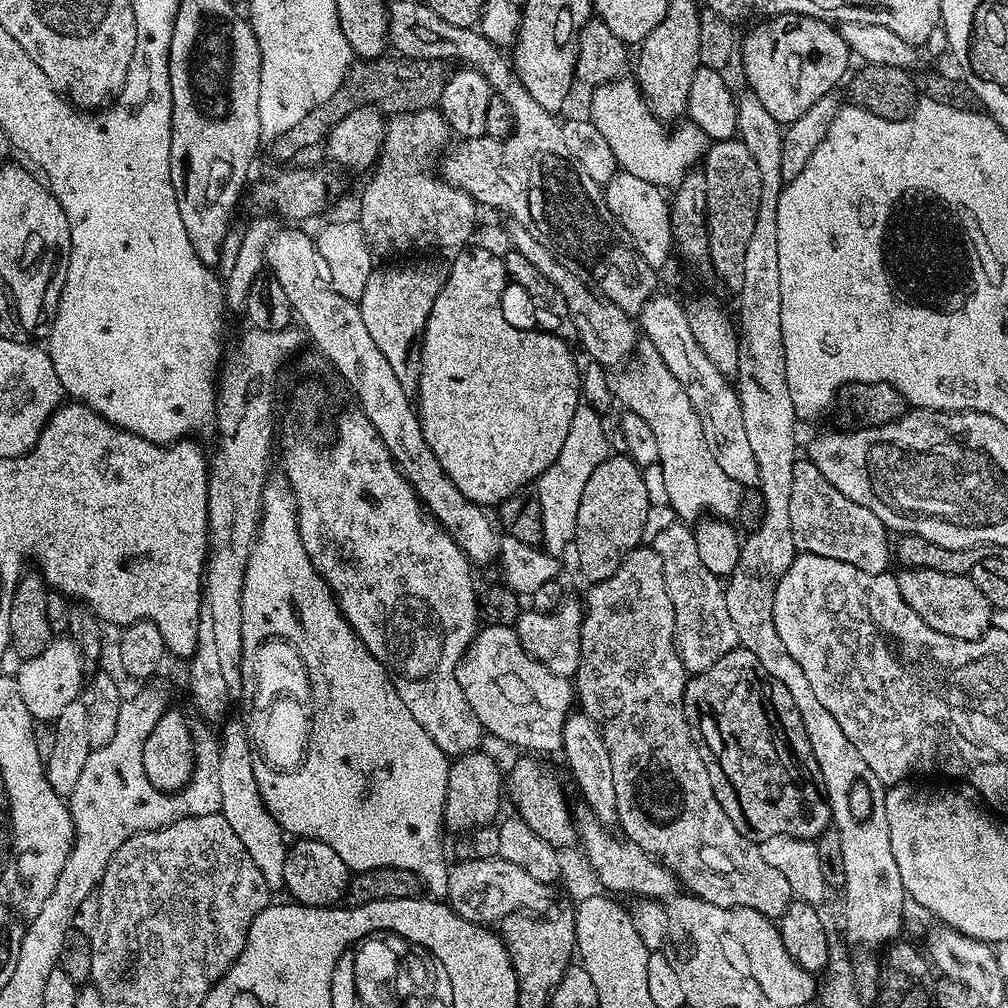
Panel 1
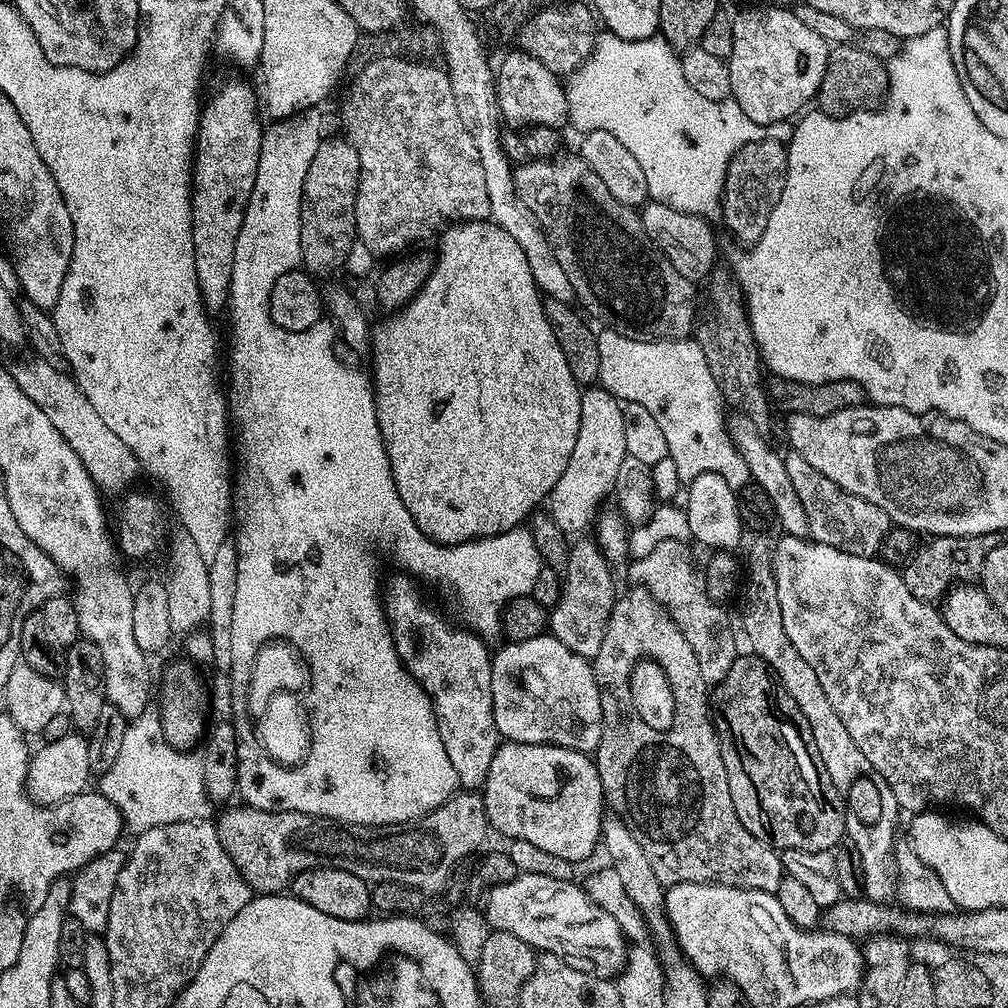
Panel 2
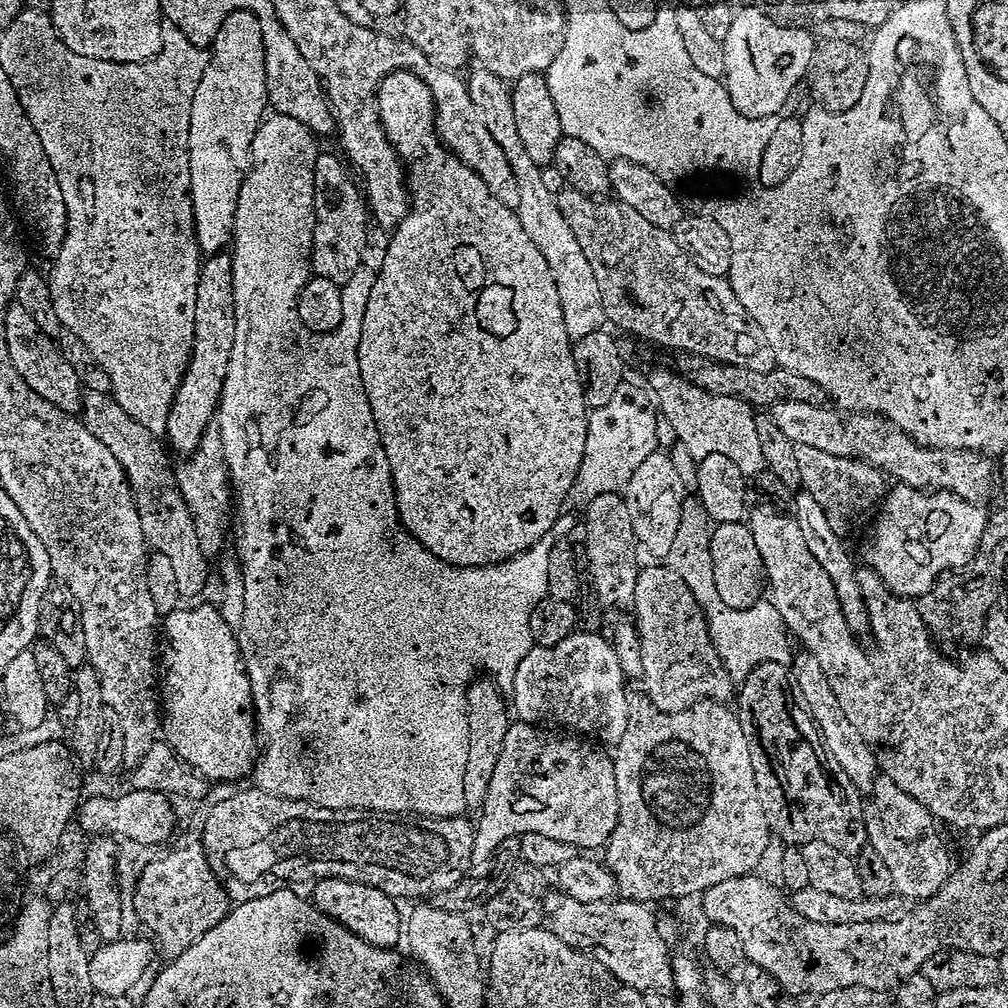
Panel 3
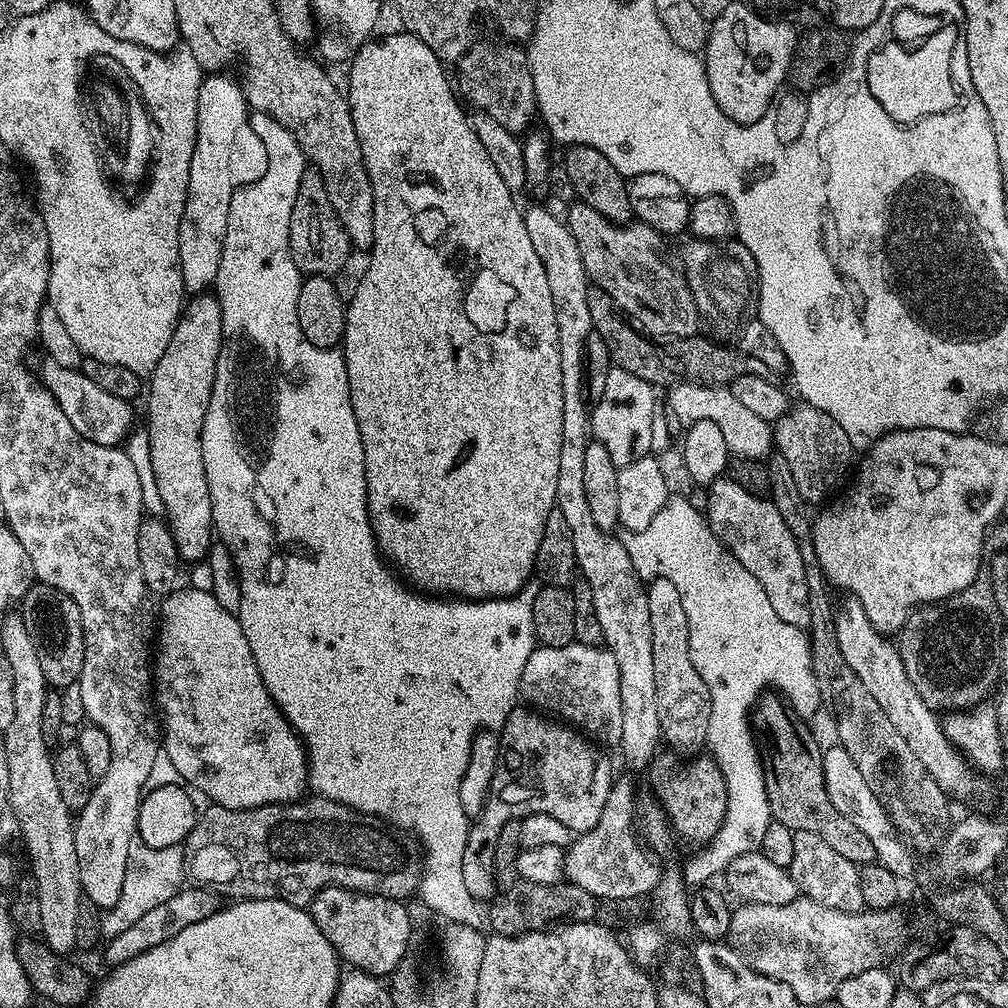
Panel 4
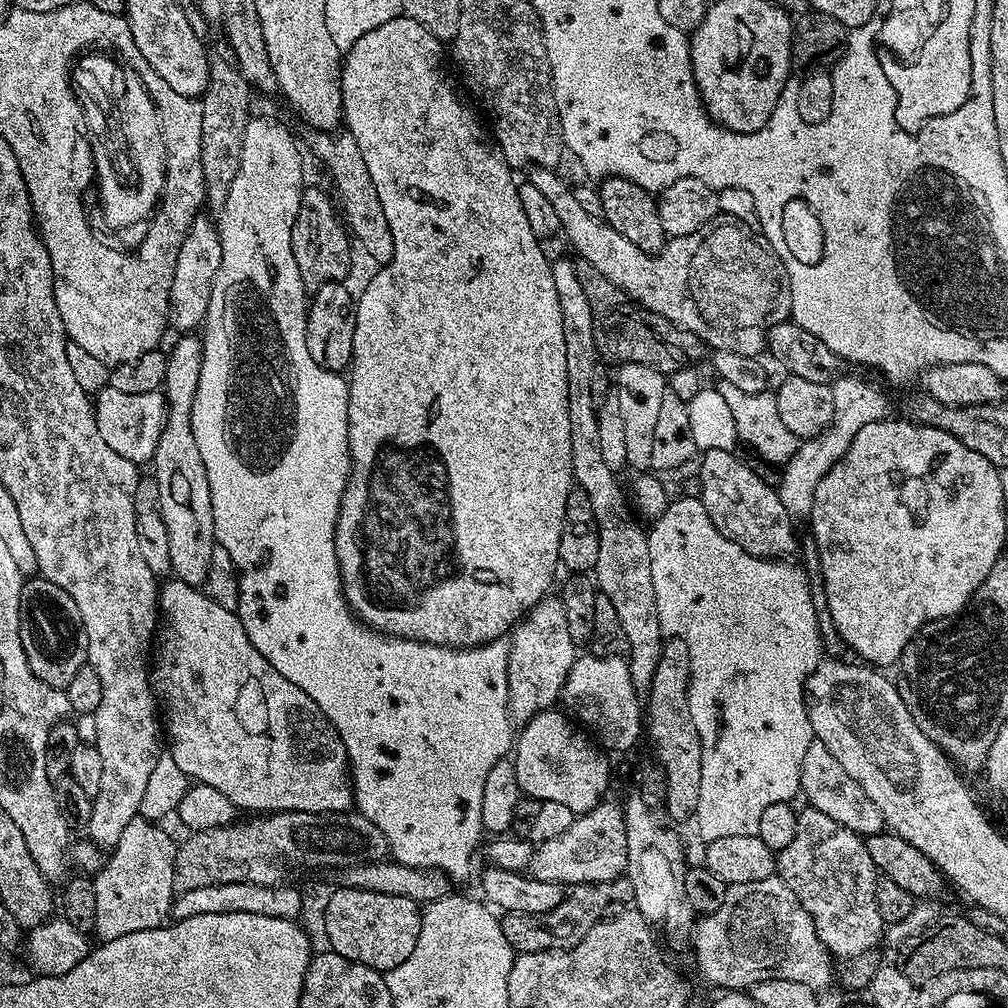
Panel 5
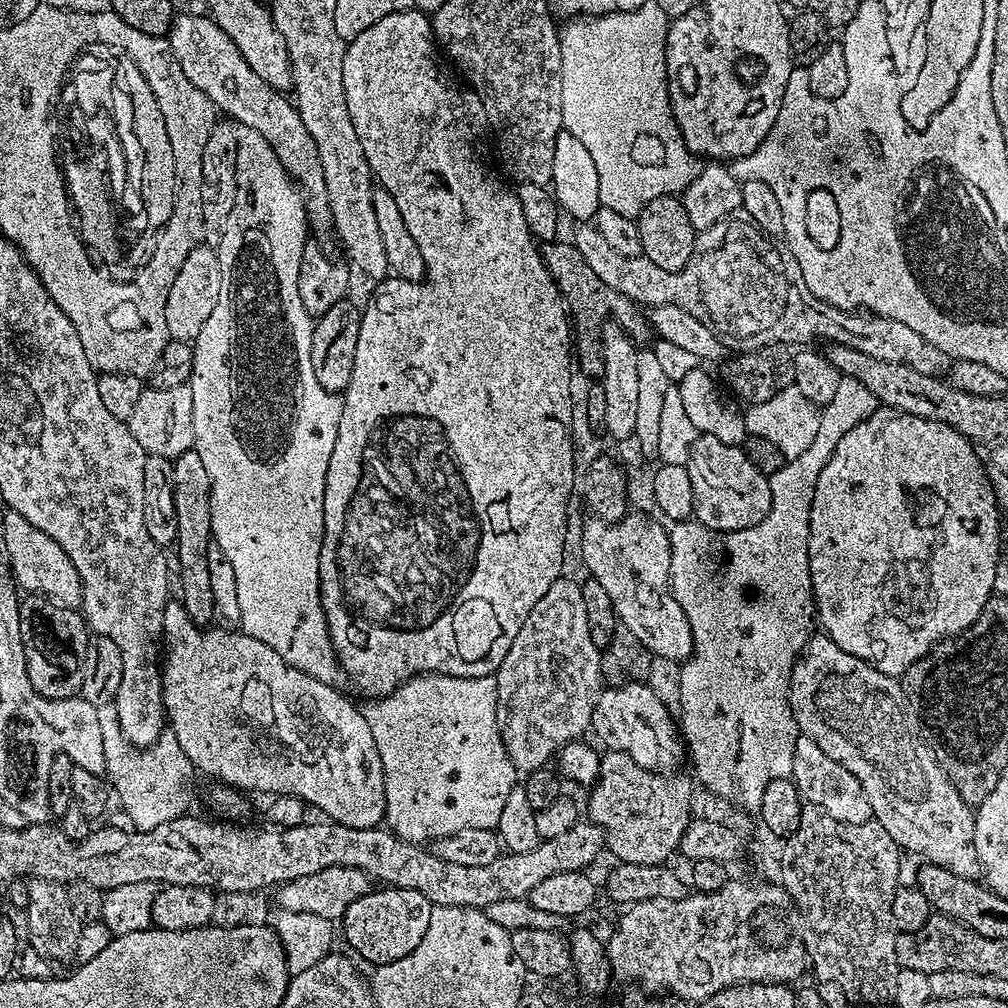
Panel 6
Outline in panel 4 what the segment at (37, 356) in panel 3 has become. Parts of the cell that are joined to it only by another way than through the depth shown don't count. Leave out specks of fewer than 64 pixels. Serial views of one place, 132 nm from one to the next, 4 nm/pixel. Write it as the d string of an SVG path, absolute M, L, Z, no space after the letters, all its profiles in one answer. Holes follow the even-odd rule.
M50 359L43 361L39 379L56 401L62 406L62 414L70 418L70 426L78 430L82 438L90 442L98 442L102 446L116 446L133 431L132 408L120 396L111 396L100 384L95 384L80 368L58 366L58 362Z

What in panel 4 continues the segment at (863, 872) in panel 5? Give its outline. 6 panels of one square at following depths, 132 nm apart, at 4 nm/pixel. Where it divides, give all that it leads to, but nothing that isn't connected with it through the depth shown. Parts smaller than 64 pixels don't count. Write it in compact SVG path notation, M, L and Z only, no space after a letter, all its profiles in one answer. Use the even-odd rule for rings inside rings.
M810 830L793 832L794 858L792 859L792 880L797 889L807 899L818 902L827 908L839 912L859 912L864 908L862 902L862 882L860 881L860 868L850 858L842 858L842 854L822 842L818 834L810 834Z

